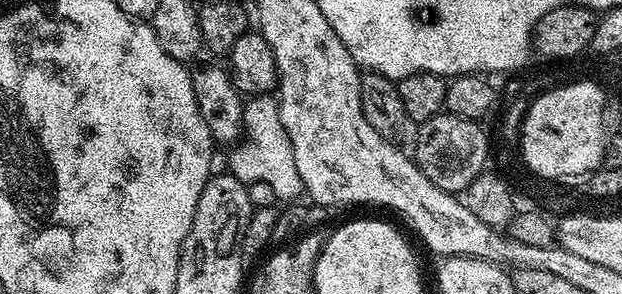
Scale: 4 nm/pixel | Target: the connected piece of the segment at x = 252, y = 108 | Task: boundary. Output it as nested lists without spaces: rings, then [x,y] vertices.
[[[271,94],[249,98],[244,105],[244,133],[239,143],[231,148],[232,156],[226,161],[227,170],[245,185],[262,181],[271,185],[277,200],[296,201],[301,198],[304,186],[294,165],[294,149],[282,125],[279,102]]]

